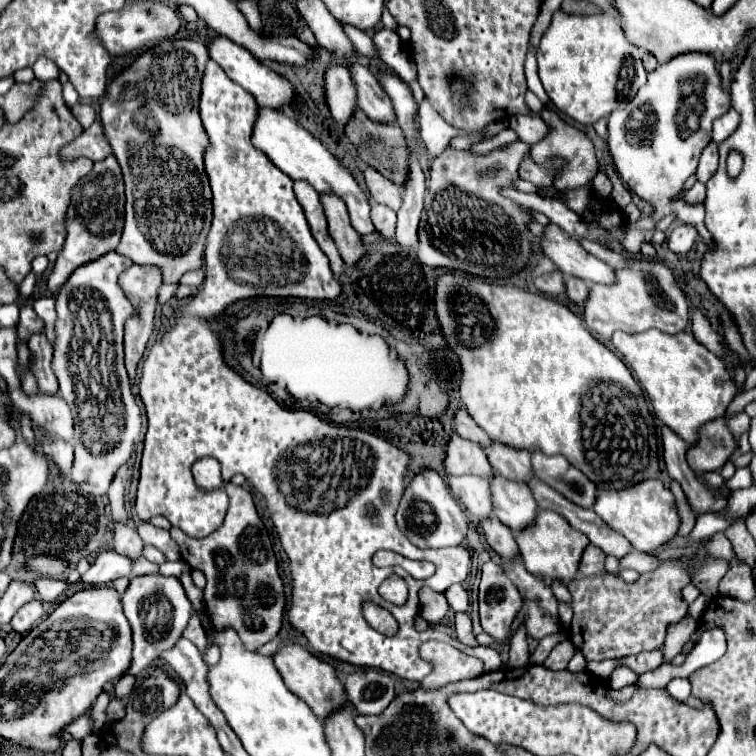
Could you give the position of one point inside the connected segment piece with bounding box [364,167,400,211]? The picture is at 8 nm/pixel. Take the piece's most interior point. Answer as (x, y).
(382, 190)

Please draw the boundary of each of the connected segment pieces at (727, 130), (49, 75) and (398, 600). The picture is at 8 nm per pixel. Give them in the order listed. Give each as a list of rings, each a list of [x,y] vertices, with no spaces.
[[[728,109],[728,111],[724,113],[724,117],[718,117],[718,119],[714,121],[712,139],[714,139],[716,143],[724,141],[730,133],[734,133],[734,131],[736,131],[738,123],[740,123],[740,115],[738,115],[734,109]]]
[[[40,57],[36,61],[36,65],[32,65],[34,75],[38,81],[50,81],[50,79],[58,79],[60,69],[56,69],[56,65],[52,61],[48,61],[48,57]]]
[[[392,575],[380,585],[380,595],[394,605],[404,605],[408,599],[408,587],[400,577]]]

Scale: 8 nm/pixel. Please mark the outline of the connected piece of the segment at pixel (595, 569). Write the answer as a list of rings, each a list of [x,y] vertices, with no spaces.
[[[588,545],[580,565],[578,565],[578,575],[580,577],[592,577],[592,575],[600,575],[604,571],[604,551],[596,545]]]

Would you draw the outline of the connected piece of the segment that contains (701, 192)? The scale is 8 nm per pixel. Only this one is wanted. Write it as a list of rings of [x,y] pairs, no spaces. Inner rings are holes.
[[[696,182],[691,189],[683,194],[684,199],[688,203],[703,202],[706,197],[706,186],[700,182]]]

